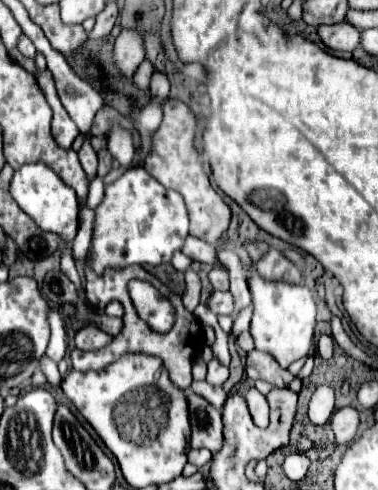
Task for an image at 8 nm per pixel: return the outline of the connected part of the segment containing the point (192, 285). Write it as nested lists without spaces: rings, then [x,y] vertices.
[[[193,270],[185,272],[185,292],[183,292],[183,304],[189,312],[193,312],[199,304],[199,294],[201,294],[201,280]]]

